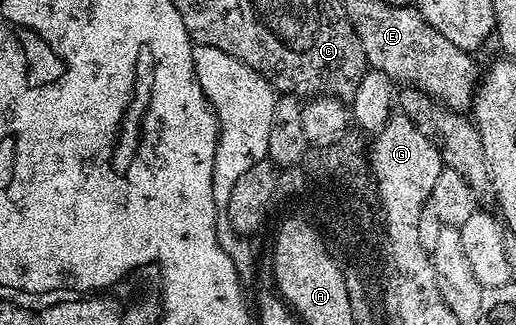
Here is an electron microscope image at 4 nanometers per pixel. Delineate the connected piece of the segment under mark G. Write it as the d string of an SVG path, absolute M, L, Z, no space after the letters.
M390 114L389 120L381 126L378 136L371 140L368 148L367 167L370 167L371 178L379 182L381 195L384 195L385 210L389 210L389 235L393 235L393 251L397 251L397 275L401 275L401 283L409 283L409 279L425 279L425 271L429 271L432 262L430 252L421 244L421 218L427 215L427 201L435 189L435 181L439 181L439 173L443 166L441 150L422 133L417 124L403 114Z

